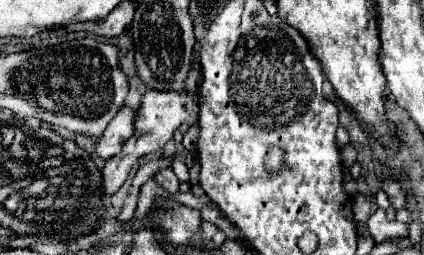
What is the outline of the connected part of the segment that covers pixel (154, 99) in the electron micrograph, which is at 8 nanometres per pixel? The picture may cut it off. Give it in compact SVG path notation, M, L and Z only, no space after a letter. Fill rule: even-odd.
M147 90L141 98L139 110L137 110L137 118L135 118L135 134L125 142L121 154L109 158L103 166L103 192L107 196L111 196L115 190L121 188L121 184L127 180L127 174L131 170L133 164L137 164L145 154L161 150L171 138L173 132L187 122L189 126L193 126L197 122L197 114L199 114L199 102L197 96L189 96L189 94L177 94L177 92L157 92L157 90Z

